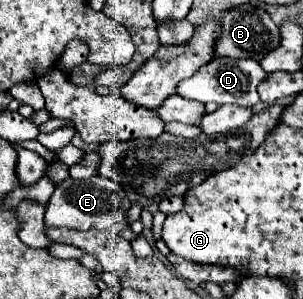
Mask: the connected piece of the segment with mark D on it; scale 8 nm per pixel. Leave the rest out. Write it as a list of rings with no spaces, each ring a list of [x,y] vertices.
[[[215,57],[213,61],[203,65],[193,77],[181,81],[179,87],[177,87],[177,93],[185,99],[195,99],[195,101],[201,101],[201,103],[215,101],[219,105],[233,103],[233,105],[241,105],[241,107],[253,107],[253,105],[259,103],[257,87],[259,87],[261,81],[265,81],[265,77],[267,77],[267,73],[253,59]]]

